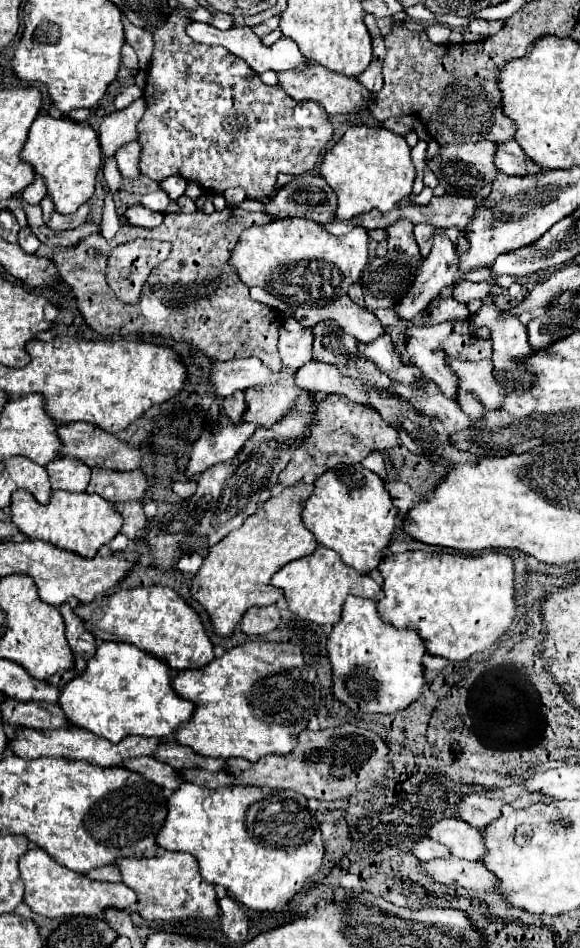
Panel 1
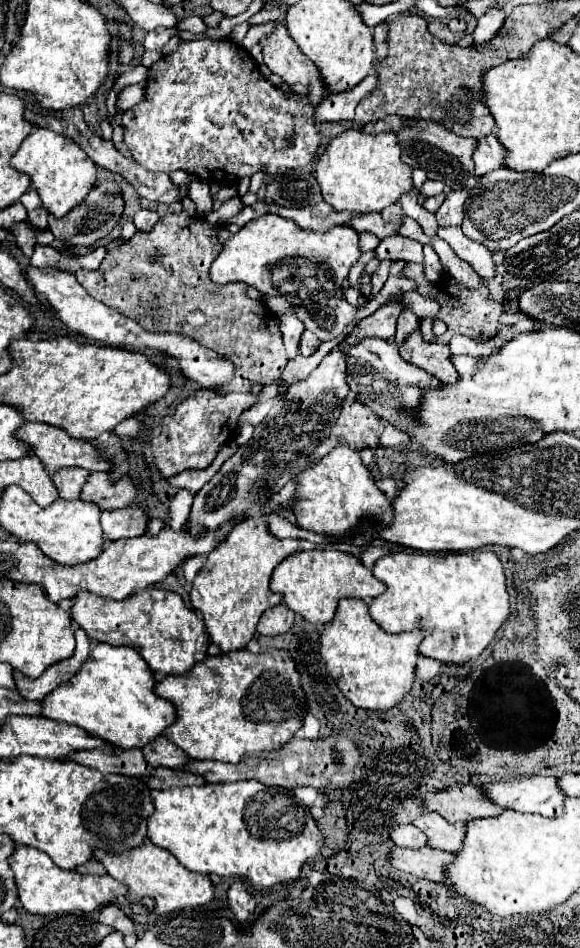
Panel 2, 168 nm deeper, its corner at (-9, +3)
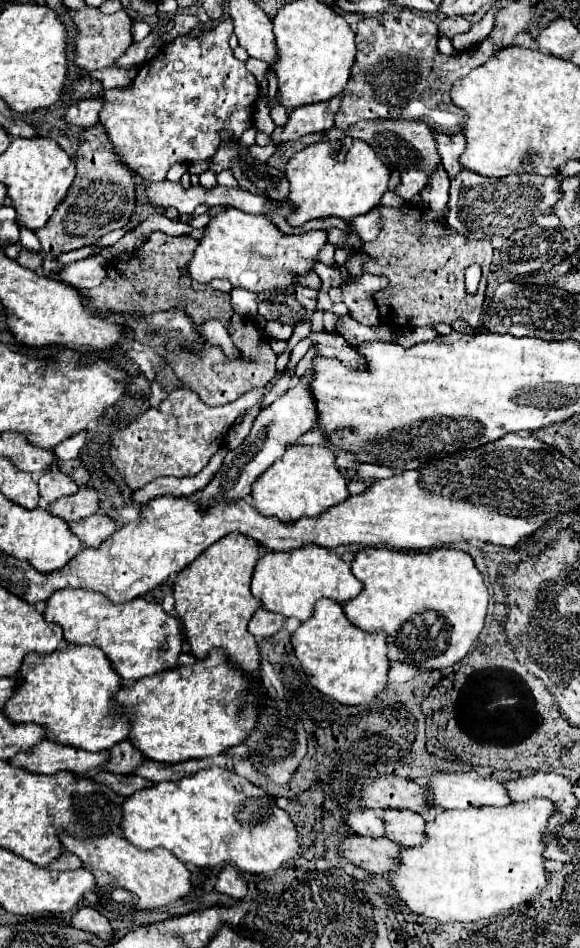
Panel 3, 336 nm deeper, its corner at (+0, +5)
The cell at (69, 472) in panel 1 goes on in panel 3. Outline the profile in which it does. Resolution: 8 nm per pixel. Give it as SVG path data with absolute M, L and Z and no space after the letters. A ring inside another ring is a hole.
M52 470L52 472L46 472L38 478L38 486L40 486L40 496L42 496L42 504L52 504L56 502L58 498L62 496L68 496L68 494L74 494L78 490L76 482L62 474L60 470Z

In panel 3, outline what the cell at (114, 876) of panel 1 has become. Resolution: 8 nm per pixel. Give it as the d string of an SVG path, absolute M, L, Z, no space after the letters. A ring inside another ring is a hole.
M62 852L62 856L54 860L48 868L50 870L76 870L76 868L82 868L82 860L78 860L78 856L74 856L72 852Z

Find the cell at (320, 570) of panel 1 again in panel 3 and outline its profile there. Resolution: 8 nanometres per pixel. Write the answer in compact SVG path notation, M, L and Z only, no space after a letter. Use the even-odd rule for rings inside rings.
M318 544L300 546L290 552L266 552L260 556L254 576L252 594L262 600L266 610L278 612L284 618L298 618L306 622L314 614L314 606L320 598L332 598L336 602L348 602L362 590L362 582L354 578L350 564L346 564L334 550Z

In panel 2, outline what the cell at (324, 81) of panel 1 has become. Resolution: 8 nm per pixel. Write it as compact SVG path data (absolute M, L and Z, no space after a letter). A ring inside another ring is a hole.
M279 24L271 34L263 36L259 40L263 48L263 60L271 68L273 74L281 76L289 86L303 84L309 88L309 102L315 106L315 102L321 102L327 96L327 90L323 90L323 82L319 78L319 72L309 58L305 58L295 44L295 40L289 36L285 24Z

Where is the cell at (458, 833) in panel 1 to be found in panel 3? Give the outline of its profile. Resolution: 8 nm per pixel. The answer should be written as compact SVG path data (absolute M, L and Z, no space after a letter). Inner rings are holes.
M384 810L380 812L386 824L386 838L414 848L426 840L426 820L412 810Z

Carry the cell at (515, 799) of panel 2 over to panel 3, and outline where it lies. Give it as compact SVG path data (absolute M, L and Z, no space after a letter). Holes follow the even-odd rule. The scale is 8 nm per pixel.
M476 772L436 774L428 780L428 796L434 808L480 808L512 804L502 782Z

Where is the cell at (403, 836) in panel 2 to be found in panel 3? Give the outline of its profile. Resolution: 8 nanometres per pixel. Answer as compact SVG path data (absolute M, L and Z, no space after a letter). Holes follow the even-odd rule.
M362 810L362 812L350 812L346 816L348 828L352 828L356 834L366 834L366 836L384 836L384 822L372 812L372 810Z

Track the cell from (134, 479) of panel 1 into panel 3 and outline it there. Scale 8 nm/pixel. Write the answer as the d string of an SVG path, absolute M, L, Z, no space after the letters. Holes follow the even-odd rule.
M84 486L76 494L70 494L70 496L64 496L60 500L56 500L48 508L56 516L66 518L66 522L74 522L74 520L92 516L100 508L100 496L98 496L96 488Z

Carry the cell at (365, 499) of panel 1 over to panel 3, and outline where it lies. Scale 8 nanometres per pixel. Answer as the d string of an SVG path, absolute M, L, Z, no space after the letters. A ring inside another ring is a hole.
M302 446L286 450L282 460L276 460L252 488L254 506L266 516L276 516L282 522L294 522L304 516L320 516L328 508L350 498L348 482L336 466L336 456L326 446Z

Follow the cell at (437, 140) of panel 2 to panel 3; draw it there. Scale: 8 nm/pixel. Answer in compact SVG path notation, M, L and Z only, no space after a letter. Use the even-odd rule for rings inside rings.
M378 118L376 120L362 120L362 122L348 128L348 136L368 142L378 152L378 158L388 168L398 170L398 172L410 170L410 166L412 166L412 168L418 168L418 170L426 172L428 176L432 176L442 166L442 158L438 154L438 144L434 140L434 130L424 122L378 120Z

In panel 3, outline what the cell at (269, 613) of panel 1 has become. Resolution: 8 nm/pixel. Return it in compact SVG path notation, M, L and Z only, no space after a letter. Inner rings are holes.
M258 608L248 622L248 630L256 640L264 640L274 636L284 626L284 622L286 622L284 616L278 616L266 608Z

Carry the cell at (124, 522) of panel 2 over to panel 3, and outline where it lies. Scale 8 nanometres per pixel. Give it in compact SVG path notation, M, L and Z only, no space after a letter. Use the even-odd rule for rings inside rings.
M92 514L88 518L72 522L70 528L72 528L72 532L76 532L76 536L82 540L82 544L96 548L116 532L118 524L106 514Z

